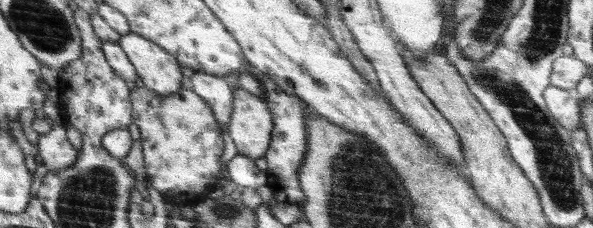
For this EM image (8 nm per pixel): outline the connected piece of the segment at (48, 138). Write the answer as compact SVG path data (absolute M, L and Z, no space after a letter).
M54 124L49 132L41 135L38 148L51 171L70 169L80 158L80 151L68 140L67 127L58 124Z

